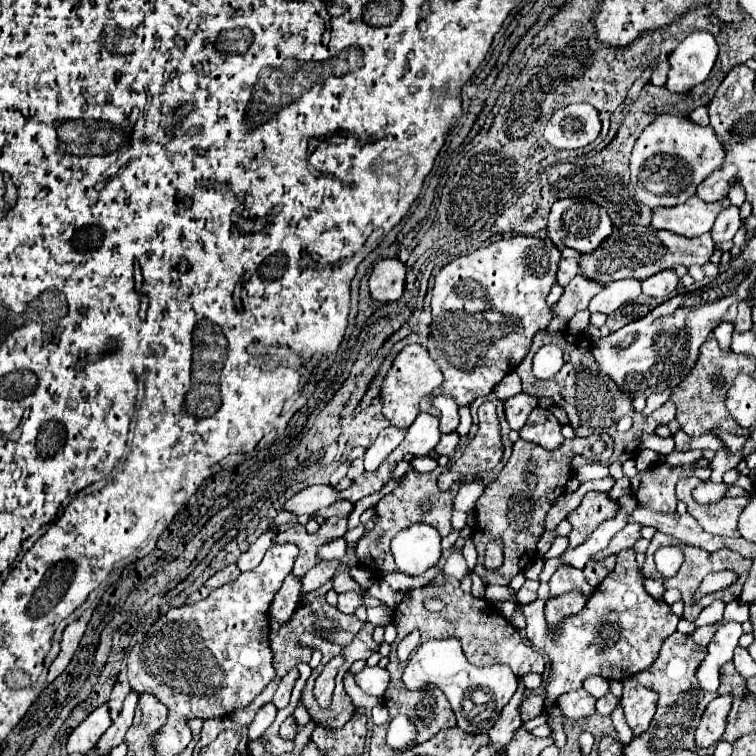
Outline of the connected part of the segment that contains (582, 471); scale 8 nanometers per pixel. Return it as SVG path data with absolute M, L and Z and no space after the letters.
M589 462L589 464L585 464L585 466L581 466L581 468L575 470L575 478L579 482L599 480L599 478L605 478L605 476L609 476L609 470L607 470L607 466L599 464L599 462Z

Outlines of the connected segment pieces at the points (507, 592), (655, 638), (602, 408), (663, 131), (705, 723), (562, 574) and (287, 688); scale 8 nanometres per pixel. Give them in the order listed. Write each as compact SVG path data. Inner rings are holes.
M487 586L485 588L485 598L493 604L497 604L499 600L505 600L513 594L513 590L509 586Z
M631 548L617 554L615 570L595 588L585 608L577 616L565 620L557 628L557 632L549 632L543 608L543 598L537 598L533 604L521 606L527 620L525 630L531 646L537 648L537 652L543 652L551 664L545 684L547 698L553 700L553 706L545 708L545 712L551 716L549 726L553 730L555 744L563 746L565 732L561 720L563 716L557 708L557 696L581 688L583 678L591 674L603 676L607 680L625 680L647 670L655 662L663 640L677 630L679 616L675 616L665 602L657 602L645 592L643 576L637 568L635 554Z
M545 330L537 332L537 336L533 338L533 346L531 346L529 354L527 354L525 360L517 366L515 372L519 374L519 378L521 378L521 382L523 382L523 392L527 392L527 394L531 394L531 396L537 396L537 398L547 396L547 398L551 398L557 406L561 406L561 408L567 410L569 422L571 422L571 426L573 426L573 430L575 430L577 436L591 436L591 434L597 434L597 432L607 432L607 434L613 438L615 448L619 448L619 444L623 444L623 458L617 458L617 460L621 460L621 462L625 462L627 458L631 458L631 456L637 454L637 438L639 438L643 432L651 432L651 434L653 434L657 426L667 424L667 422L671 422L671 420L675 418L675 406L673 406L671 402L665 402L659 410L655 410L655 412L653 412L651 416L647 416L647 418L645 418L643 414L637 414L637 412L633 410L633 406L631 406L631 398L625 396L625 394L613 384L613 380L611 380L607 374L603 374L603 372L599 370L599 366L597 366L593 354L591 354L591 340L589 340L587 334L569 334L569 332L549 334L549 332L545 332ZM549 342L561 346L561 350L565 352L565 364L563 364L563 368L555 374L555 378L551 378L551 380L537 380L537 378L533 376L533 372L531 372L531 360L533 360L533 356L535 356L535 352L537 352L541 346L549 344ZM625 414L633 416L635 422L633 422L631 430L621 436L621 434L617 432L617 422L619 422L619 418L625 416Z
M661 116L645 128L631 154L631 180L637 200L649 208L677 206L691 198L715 168L721 166L723 148L709 126L697 126L689 118Z
M717 696L706 706L700 724L695 731L695 743L701 748L716 744L721 738L731 710L731 696Z
M559 566L553 578L549 580L549 586L551 586L551 598L573 592L577 588L585 598L589 598L593 592L593 588L589 586L589 582L583 576L583 570L577 570L573 566Z
M293 668L285 678L281 678L281 684L279 684L279 688L277 688L277 692L275 692L275 698L273 698L273 704L275 704L277 710L281 710L281 708L285 708L285 706L289 704L291 688L293 688L293 682L295 682L297 678L299 678L297 668Z

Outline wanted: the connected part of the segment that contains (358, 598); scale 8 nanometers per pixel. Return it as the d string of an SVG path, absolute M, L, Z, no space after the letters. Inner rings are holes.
M351 590L351 592L343 592L343 594L339 594L339 606L337 606L337 608L339 608L343 614L353 614L353 612L355 612L359 606L370 608L382 605L383 602L369 596L367 592L359 594L359 592Z

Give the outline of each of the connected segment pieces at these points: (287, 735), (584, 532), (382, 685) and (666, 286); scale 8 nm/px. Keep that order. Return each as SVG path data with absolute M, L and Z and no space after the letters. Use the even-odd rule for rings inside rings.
M289 716L289 718L281 724L279 736L281 736L283 740L293 740L293 738L295 738L295 734L297 734L297 722L295 722L295 718L293 718L293 716Z
M587 492L581 504L567 514L567 520L573 524L569 534L569 548L583 544L591 532L603 522L617 516L617 504L603 492Z
M365 666L359 674L355 674L355 682L363 692L381 698L389 686L389 672L379 666L375 666L375 668Z
M661 270L643 282L643 294L653 298L669 298L677 288L679 278L673 270Z

